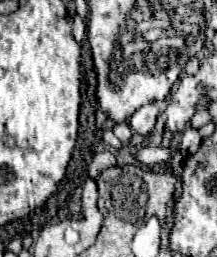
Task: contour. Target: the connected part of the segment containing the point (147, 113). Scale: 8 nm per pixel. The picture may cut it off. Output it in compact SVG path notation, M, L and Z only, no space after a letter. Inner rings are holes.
M146 104L140 110L136 110L130 118L130 128L140 134L140 136L148 136L156 124L156 116L158 116L158 108L156 104Z

